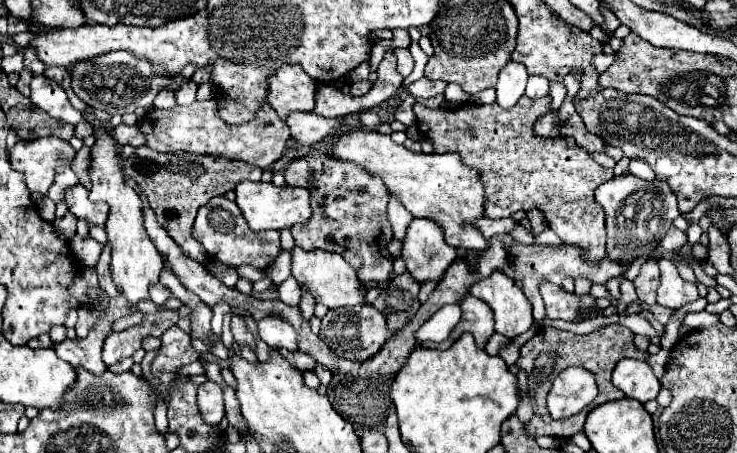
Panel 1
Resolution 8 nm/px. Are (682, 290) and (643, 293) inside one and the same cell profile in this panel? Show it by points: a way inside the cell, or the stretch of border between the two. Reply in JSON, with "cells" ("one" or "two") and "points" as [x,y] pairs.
{"cells":"two","points":[[657,260],[661,272],[660,285],[657,289],[657,302]]}

